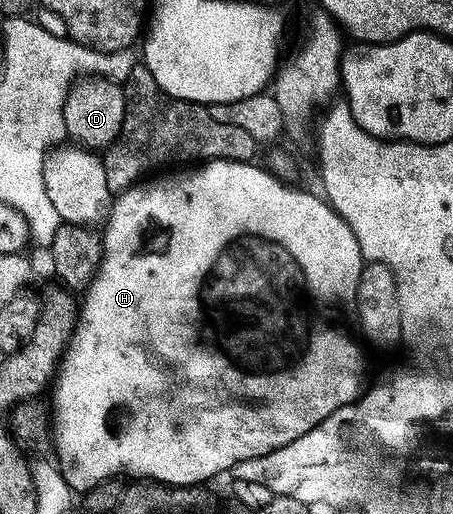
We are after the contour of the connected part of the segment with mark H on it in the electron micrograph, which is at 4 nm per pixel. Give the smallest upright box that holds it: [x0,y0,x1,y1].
[51,161,365,491]

